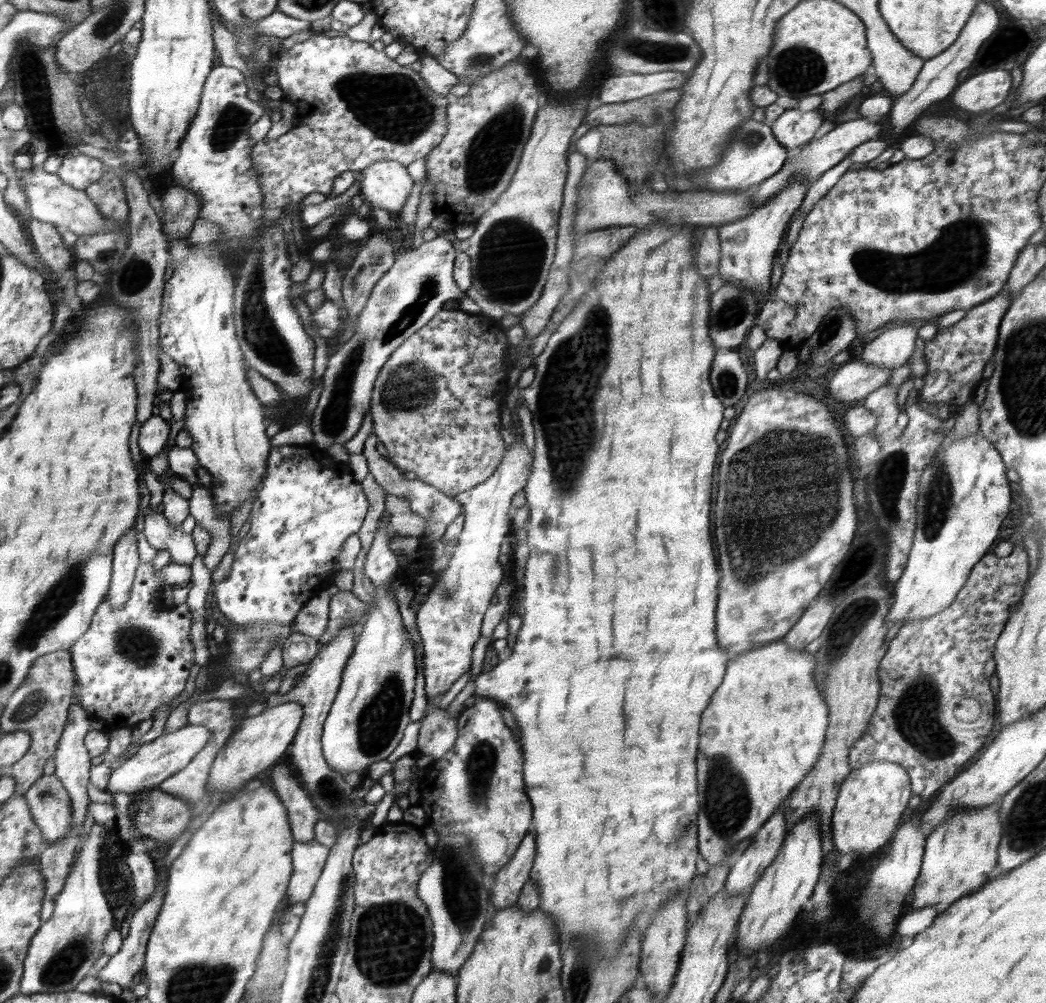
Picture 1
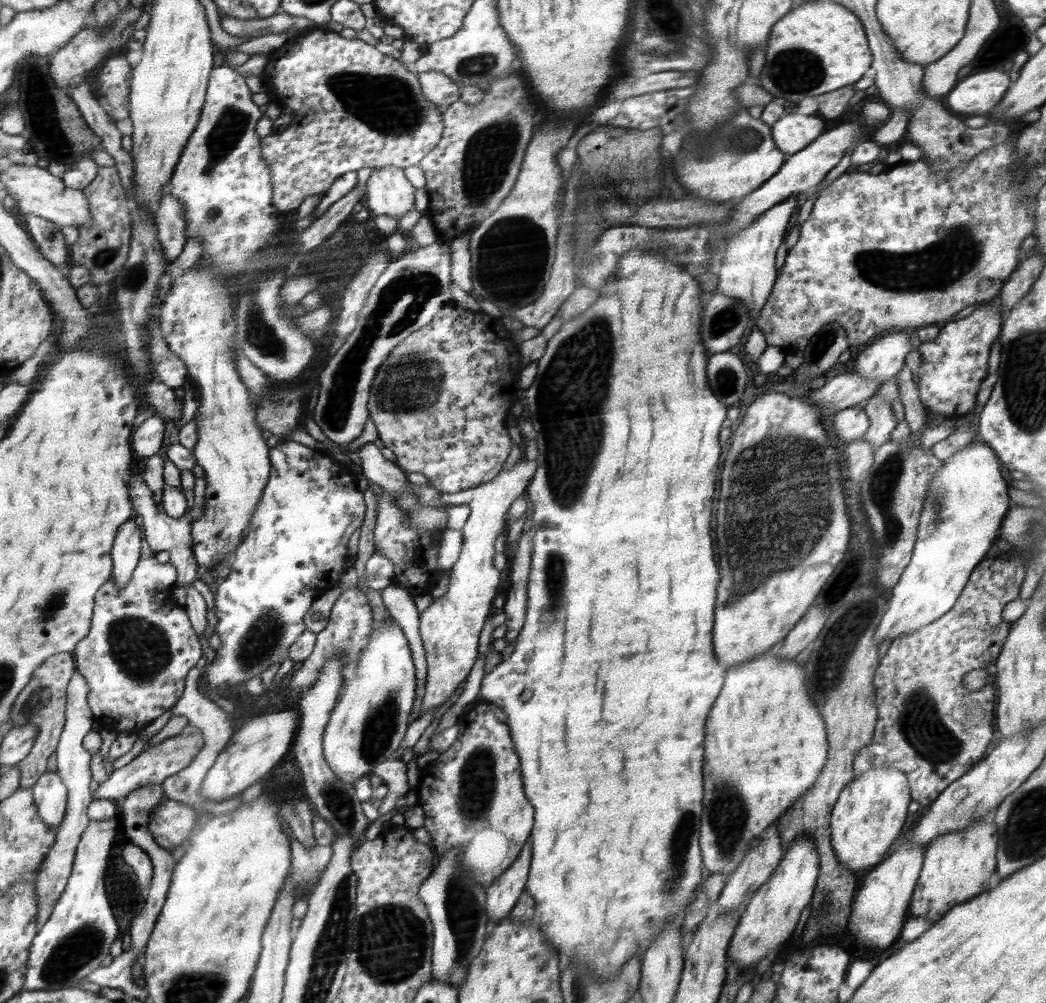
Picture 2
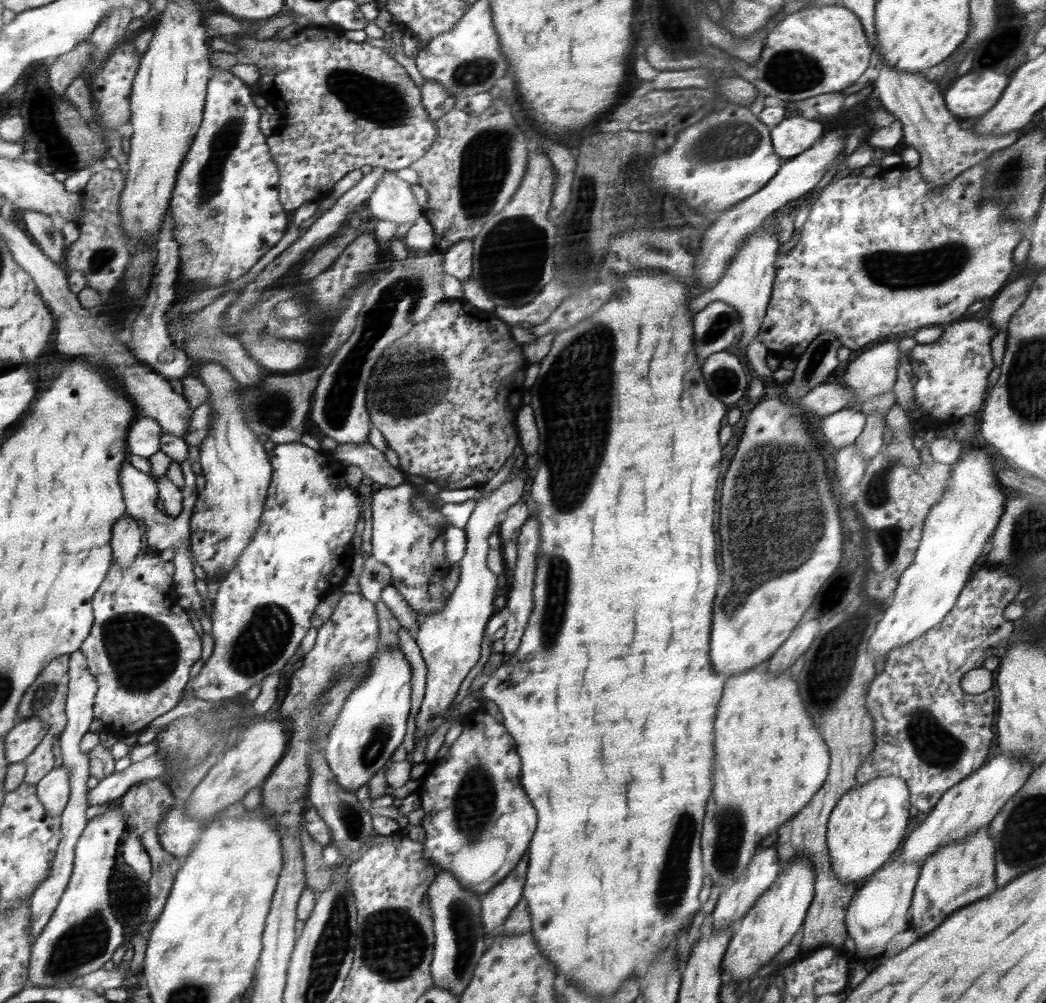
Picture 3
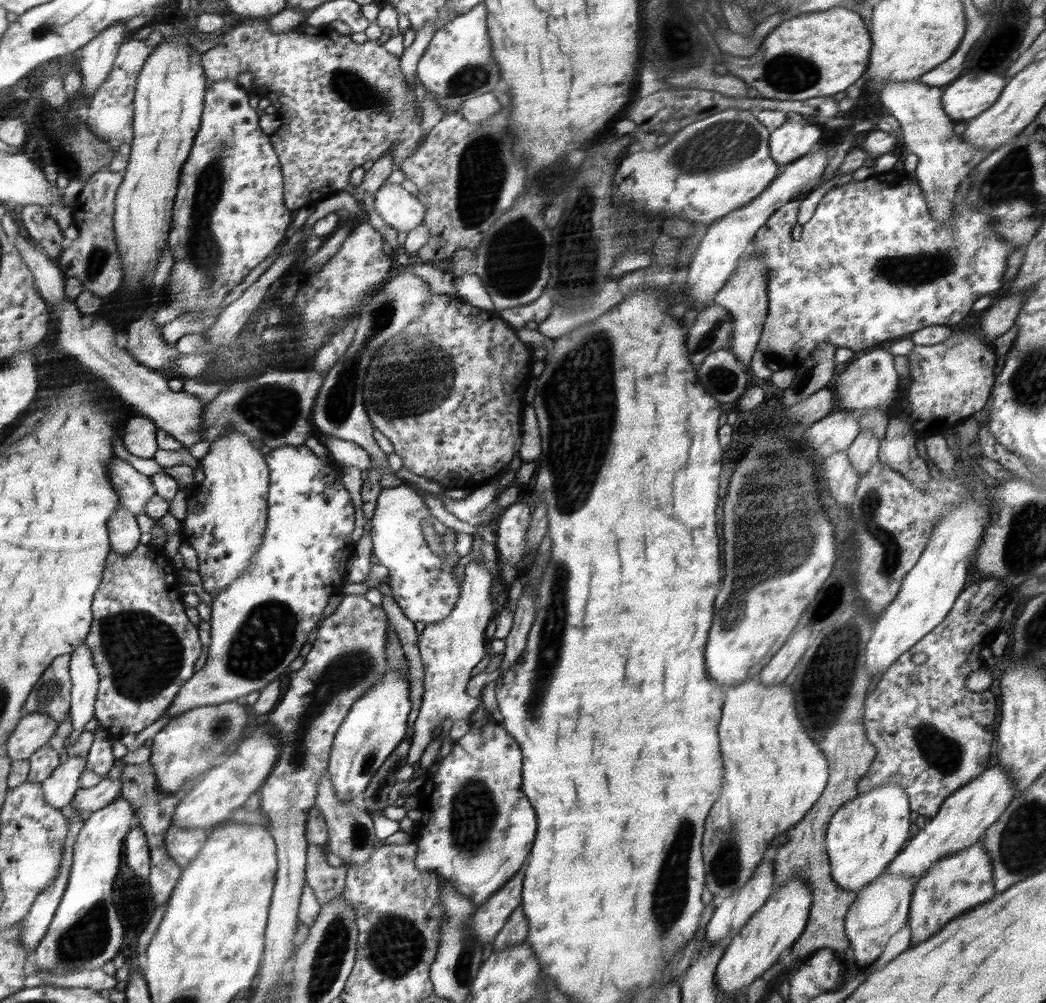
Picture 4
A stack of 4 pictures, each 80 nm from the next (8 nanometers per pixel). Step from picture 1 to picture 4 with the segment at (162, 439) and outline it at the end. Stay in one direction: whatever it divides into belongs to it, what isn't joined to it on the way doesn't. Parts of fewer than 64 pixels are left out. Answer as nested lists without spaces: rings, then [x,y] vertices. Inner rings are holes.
[[[135,415],[123,428],[121,439],[126,450],[140,458],[153,458],[159,449],[156,440],[157,426],[148,417]]]

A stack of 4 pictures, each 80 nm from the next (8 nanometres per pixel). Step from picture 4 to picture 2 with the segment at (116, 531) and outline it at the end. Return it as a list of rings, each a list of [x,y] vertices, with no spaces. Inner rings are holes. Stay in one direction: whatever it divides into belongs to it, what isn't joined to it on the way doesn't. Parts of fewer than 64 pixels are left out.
[[[129,520],[117,532],[116,542],[113,544],[113,579],[118,589],[129,583],[133,570],[141,559],[141,531],[139,520]]]

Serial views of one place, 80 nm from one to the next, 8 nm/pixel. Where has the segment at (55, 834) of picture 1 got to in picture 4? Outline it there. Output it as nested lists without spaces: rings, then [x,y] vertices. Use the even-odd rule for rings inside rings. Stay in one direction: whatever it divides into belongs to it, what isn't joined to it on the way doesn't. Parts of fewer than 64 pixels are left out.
[[[80,756],[70,757],[62,768],[57,768],[41,783],[44,800],[55,809],[70,805],[79,788],[80,775],[87,770],[86,760]]]

